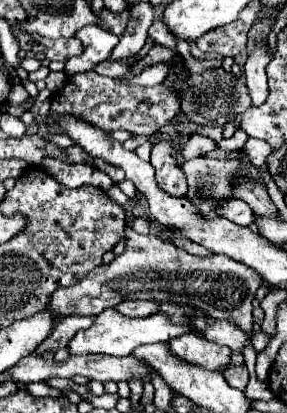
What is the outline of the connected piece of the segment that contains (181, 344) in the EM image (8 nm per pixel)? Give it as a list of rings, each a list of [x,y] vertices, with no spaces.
[[[186,333],[170,341],[174,353],[184,361],[202,365],[206,369],[224,369],[230,365],[230,349],[214,345],[196,333]]]

